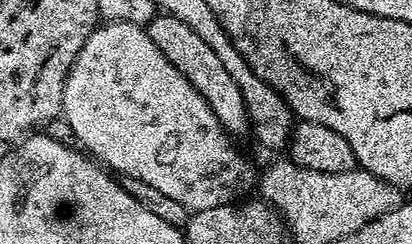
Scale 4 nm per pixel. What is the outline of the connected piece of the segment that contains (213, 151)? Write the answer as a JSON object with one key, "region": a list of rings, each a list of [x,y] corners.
{"region":[[[104,22],[97,26],[96,31],[86,40],[86,44],[82,44],[82,52],[78,52],[68,73],[68,79],[64,85],[62,118],[72,130],[72,138],[95,161],[103,164],[109,171],[115,172],[117,175],[133,177],[142,180],[145,184],[150,184],[163,195],[170,196],[175,202],[184,205],[189,212],[239,203],[241,200],[247,199],[251,195],[248,193],[251,190],[253,193],[254,187],[257,185],[257,167],[252,167],[251,160],[232,143],[235,142],[233,135],[225,132],[218,116],[214,116],[214,112],[210,112],[210,104],[206,104],[206,100],[202,96],[198,96],[198,88],[194,88],[194,84],[190,84],[190,80],[186,80],[186,76],[182,76],[182,72],[178,72],[178,68],[174,68],[174,64],[170,64],[170,60],[166,60],[166,56],[162,56],[161,50],[154,45],[154,40],[150,40],[147,29],[143,26],[135,26],[129,22]]]}

